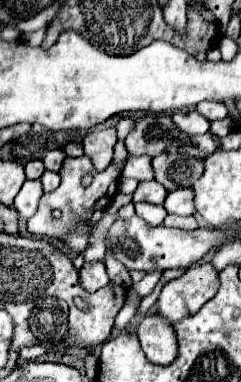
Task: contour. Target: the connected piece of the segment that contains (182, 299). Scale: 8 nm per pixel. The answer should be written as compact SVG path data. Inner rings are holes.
M212 262L190 266L180 278L170 280L156 302L158 314L168 322L178 322L184 316L196 314L220 288L218 270Z

